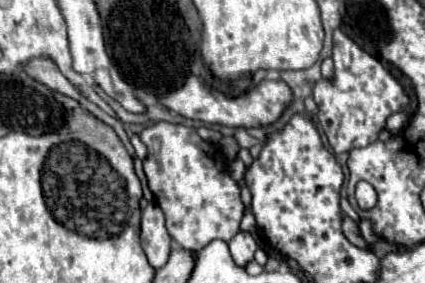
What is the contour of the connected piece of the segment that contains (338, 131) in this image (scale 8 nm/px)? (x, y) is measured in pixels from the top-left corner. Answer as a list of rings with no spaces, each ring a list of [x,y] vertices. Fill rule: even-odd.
[[[334,30],[334,80],[320,80],[314,88],[314,100],[320,108],[318,122],[334,152],[350,152],[378,140],[386,118],[408,106],[408,96],[398,80],[380,64],[378,58],[366,54],[342,30]]]

